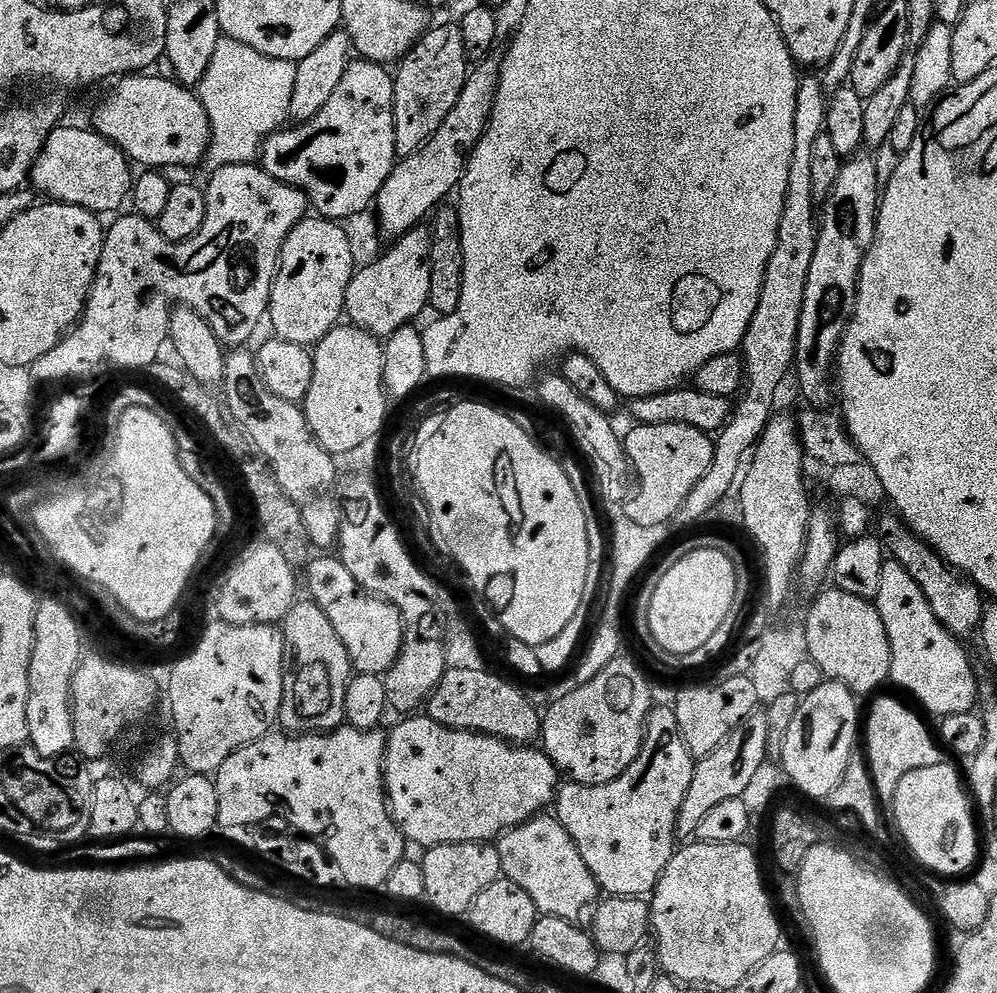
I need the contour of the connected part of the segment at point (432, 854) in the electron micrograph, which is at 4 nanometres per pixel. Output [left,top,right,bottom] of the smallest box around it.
[422,843,501,917]

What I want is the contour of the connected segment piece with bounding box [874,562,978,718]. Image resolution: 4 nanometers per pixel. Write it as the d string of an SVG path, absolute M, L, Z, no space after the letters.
M884 563L874 603L882 618L882 626L886 626L886 634L890 638L891 683L909 692L929 717L943 718L950 714L973 711L978 704L978 689L970 659L960 645L963 643L951 636L940 625L938 618L934 618L934 610L930 610L930 602L926 602L918 582L906 574L902 565Z

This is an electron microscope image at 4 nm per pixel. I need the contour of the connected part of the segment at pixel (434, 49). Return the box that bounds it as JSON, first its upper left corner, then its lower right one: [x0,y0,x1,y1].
[394,23,470,157]

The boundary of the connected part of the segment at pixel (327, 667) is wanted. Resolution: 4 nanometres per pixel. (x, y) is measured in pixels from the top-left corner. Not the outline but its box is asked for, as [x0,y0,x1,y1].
[279,598,353,734]

